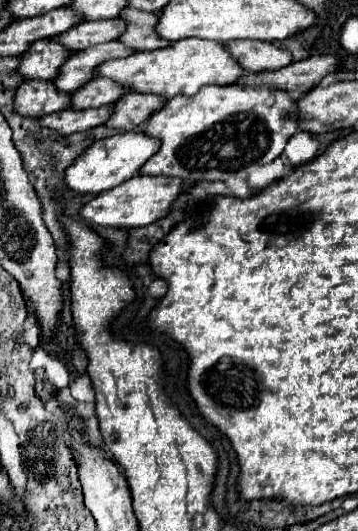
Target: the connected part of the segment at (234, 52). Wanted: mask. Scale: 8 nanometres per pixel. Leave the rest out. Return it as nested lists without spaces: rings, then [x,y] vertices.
[[[234,39],[222,43],[226,51],[242,65],[244,71],[264,71],[274,67],[284,67],[292,63],[290,53],[276,47],[268,41],[250,41],[250,39]]]

